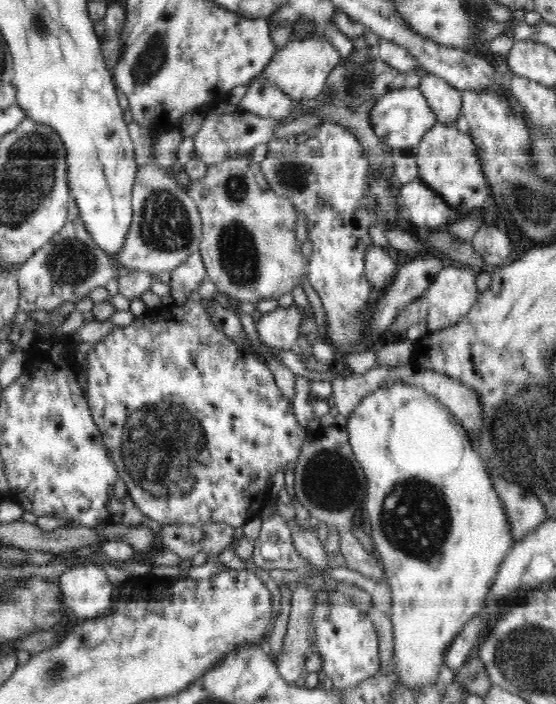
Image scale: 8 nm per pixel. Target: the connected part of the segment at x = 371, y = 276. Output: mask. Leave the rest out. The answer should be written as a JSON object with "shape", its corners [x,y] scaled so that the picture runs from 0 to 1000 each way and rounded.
{"shape":[[[680,347],[662,354],[656,391],[673,409],[698,408],[712,385],[712,366],[707,359]]]}

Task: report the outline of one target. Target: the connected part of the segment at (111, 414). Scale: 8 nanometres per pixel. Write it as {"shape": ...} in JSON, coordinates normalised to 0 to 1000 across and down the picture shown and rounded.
{"shape":[[[356,412],[345,415],[336,426],[320,432],[291,432],[277,440],[264,439],[227,464],[209,464],[194,477],[153,496],[156,510],[158,548],[153,564],[167,591],[167,598],[180,609],[198,651],[212,666],[214,680],[225,683],[228,699],[245,714],[245,720],[261,736],[279,739],[291,746],[365,746],[371,743],[403,743],[415,749],[435,747],[450,736],[466,733],[482,714],[500,710],[496,703],[496,676],[504,670],[529,670],[540,635],[552,624],[552,609],[538,601],[525,572],[511,565],[496,540],[478,514],[446,493],[424,487],[403,466],[396,466],[396,413],[387,420],[362,420]]]}

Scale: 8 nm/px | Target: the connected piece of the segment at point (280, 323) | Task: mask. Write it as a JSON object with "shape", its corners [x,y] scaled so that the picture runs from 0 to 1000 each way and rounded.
{"shape":[[[500,436],[500,440],[471,446],[460,463],[466,480],[478,491],[500,491],[522,497],[543,477],[540,457],[543,452],[536,438]]]}

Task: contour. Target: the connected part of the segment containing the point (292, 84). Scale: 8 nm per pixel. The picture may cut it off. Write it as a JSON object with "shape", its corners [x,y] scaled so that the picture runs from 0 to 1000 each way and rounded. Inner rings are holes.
{"shape":[[[583,53],[558,54],[538,60],[536,55],[522,54],[520,58],[495,71],[493,85],[486,94],[464,108],[466,114],[480,114],[495,119],[525,142],[563,142],[574,134],[586,129],[586,119],[601,97],[613,84],[604,67],[594,64],[594,58]]]}

